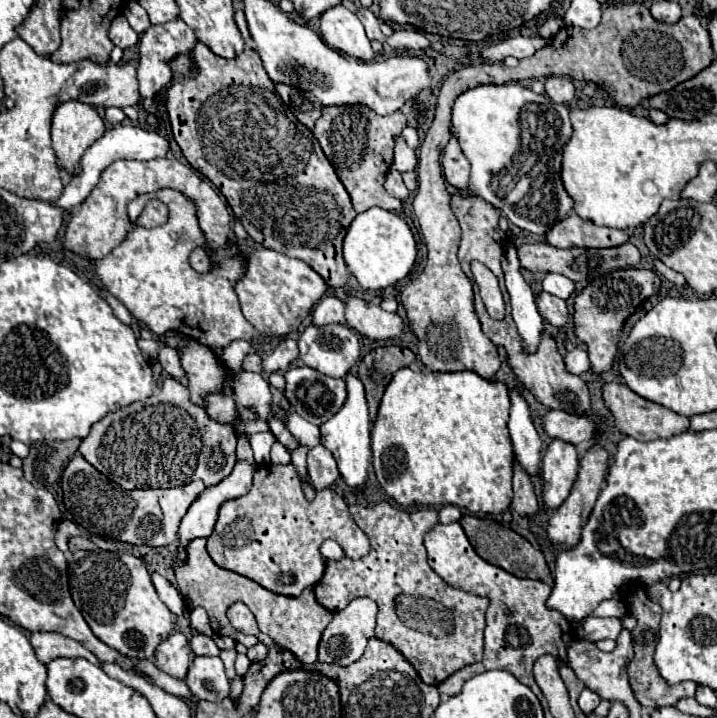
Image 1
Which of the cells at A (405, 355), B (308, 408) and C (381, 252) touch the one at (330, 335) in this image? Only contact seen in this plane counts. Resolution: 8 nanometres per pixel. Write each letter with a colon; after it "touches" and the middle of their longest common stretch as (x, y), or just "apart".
A: touches (356, 364)
B: touches (320, 371)
C: apart

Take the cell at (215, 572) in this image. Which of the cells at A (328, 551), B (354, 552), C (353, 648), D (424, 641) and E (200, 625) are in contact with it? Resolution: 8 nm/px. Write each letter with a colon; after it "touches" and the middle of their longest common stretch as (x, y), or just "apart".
A: apart
B: touches (249, 577)
C: touches (321, 635)
D: touches (320, 603)
E: touches (207, 617)

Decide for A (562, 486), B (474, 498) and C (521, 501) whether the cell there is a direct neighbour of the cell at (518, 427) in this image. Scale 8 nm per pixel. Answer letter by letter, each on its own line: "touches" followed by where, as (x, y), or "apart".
A: touches (541, 463)
B: touches (507, 421)
C: touches (523, 467)

